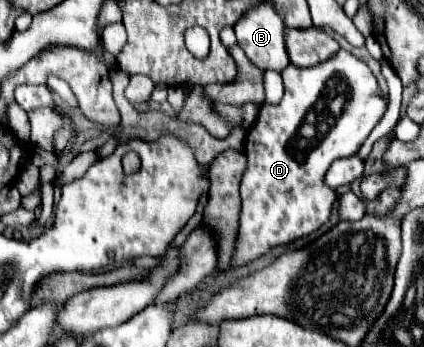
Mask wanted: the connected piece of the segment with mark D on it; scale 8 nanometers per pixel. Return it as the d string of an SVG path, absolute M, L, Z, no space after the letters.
M339 49L331 59L315 67L295 67L289 65L283 71L285 95L279 105L263 105L257 121L247 131L245 155L247 171L241 181L241 221L239 221L239 239L235 249L233 267L247 265L259 259L275 245L289 243L293 239L305 237L319 229L331 213L331 207L337 199L337 193L323 183L323 175L335 159L355 155L361 143L369 137L373 127L383 119L387 111L387 99L383 97L375 75L369 67L351 55L345 49Z

